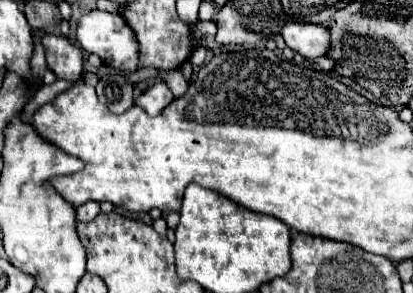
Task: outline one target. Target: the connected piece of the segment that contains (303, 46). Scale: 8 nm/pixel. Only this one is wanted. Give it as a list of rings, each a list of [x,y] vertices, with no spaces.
[[[285,23],[281,29],[281,37],[285,39],[287,47],[307,59],[321,57],[329,49],[329,31],[325,25]]]

